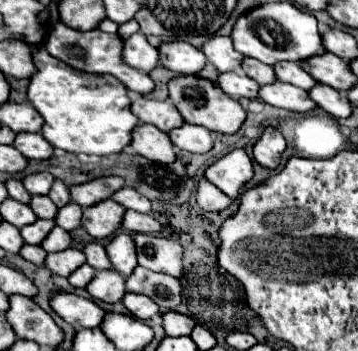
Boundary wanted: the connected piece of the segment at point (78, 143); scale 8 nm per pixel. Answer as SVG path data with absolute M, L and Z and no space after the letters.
M45 47L33 49L37 73L31 77L29 101L45 119L41 135L57 149L107 157L121 153L131 143L133 129L141 123L131 113L127 87L113 75L91 75L51 57Z

